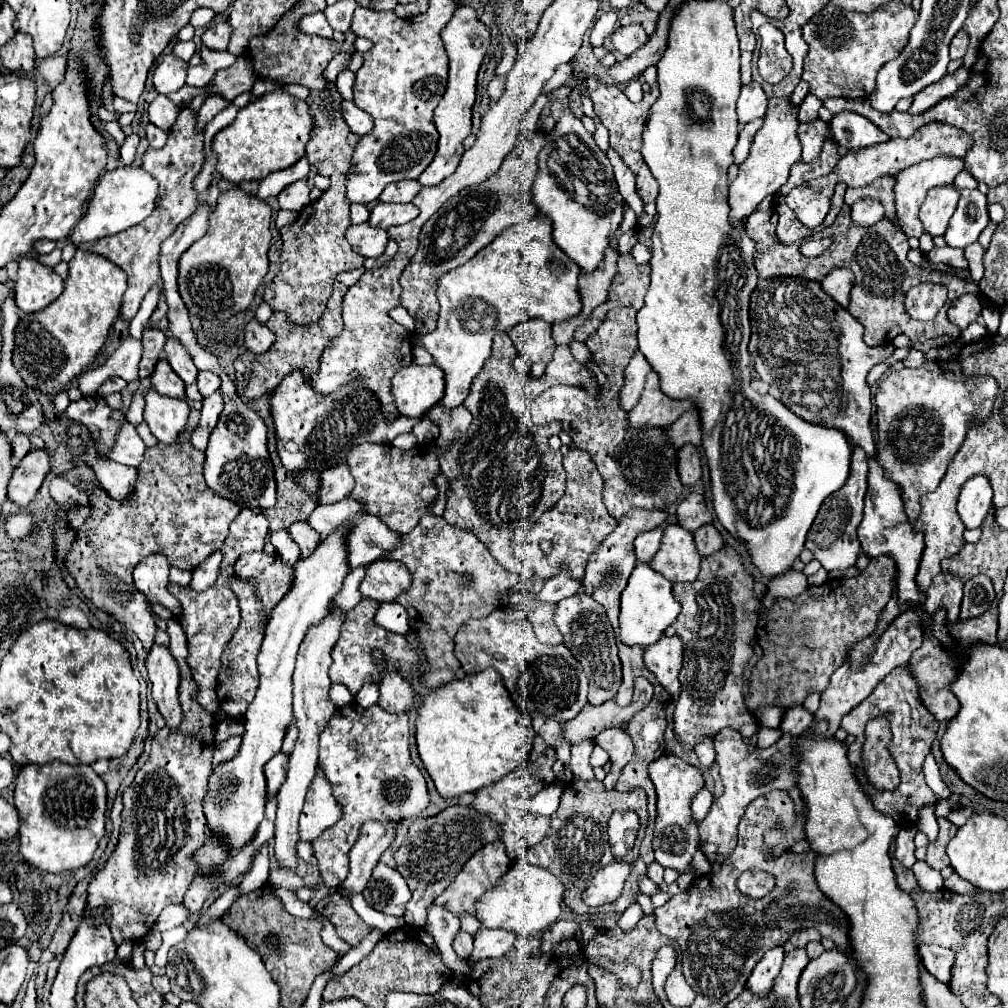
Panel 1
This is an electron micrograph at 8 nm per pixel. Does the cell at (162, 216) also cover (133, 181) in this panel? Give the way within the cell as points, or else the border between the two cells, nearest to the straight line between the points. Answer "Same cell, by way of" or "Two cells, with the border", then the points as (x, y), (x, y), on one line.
Two cells, with the border (91, 245), (99, 239), (119, 234), (121, 231), (129, 229), (129, 227), (142, 223), (155, 210), (158, 197), (158, 181), (142, 167)

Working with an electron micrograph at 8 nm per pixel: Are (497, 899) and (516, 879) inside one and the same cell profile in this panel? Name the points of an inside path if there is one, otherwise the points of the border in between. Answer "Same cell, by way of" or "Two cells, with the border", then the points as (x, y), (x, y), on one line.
Same cell, by way of (511, 894)

